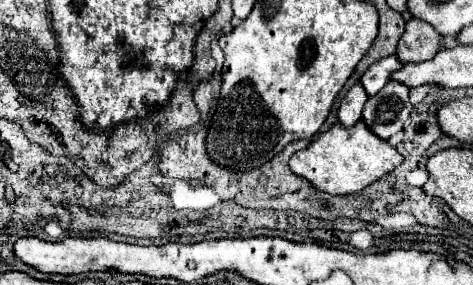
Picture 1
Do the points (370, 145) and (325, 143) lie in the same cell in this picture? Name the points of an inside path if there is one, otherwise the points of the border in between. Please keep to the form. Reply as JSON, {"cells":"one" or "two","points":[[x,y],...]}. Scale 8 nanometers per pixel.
{"cells":"one","points":[[354,142]]}

